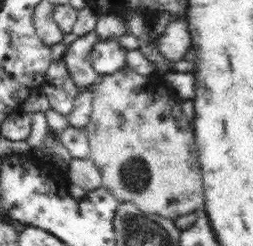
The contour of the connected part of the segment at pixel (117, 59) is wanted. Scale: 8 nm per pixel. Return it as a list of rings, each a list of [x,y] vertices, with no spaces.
[[[118,38],[98,40],[91,51],[93,68],[98,75],[110,75],[126,66],[126,53]]]

